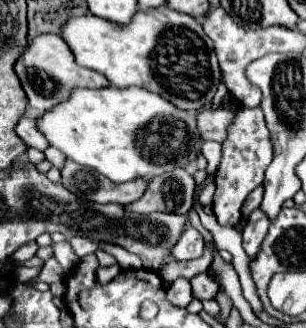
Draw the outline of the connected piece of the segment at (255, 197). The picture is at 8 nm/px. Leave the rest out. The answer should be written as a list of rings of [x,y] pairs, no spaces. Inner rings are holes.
[[[259,186],[257,192],[253,190],[253,192],[249,194],[249,198],[245,200],[245,206],[243,206],[243,210],[241,210],[243,216],[247,218],[255,208],[259,208],[259,206],[261,206],[261,200],[263,200],[263,186]]]

